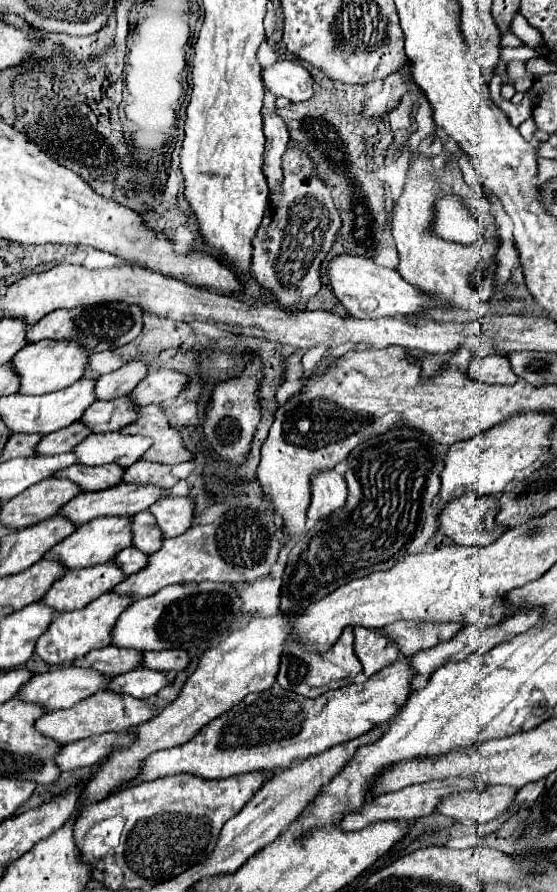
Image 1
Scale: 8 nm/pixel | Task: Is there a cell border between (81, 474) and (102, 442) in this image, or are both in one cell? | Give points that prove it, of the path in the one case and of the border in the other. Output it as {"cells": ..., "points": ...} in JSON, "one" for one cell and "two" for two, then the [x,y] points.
{"cells":"two","points":[[78,462],[80,464],[88,466],[101,466],[106,465],[107,463],[118,463],[119,465],[121,465],[121,467],[126,468]]}

